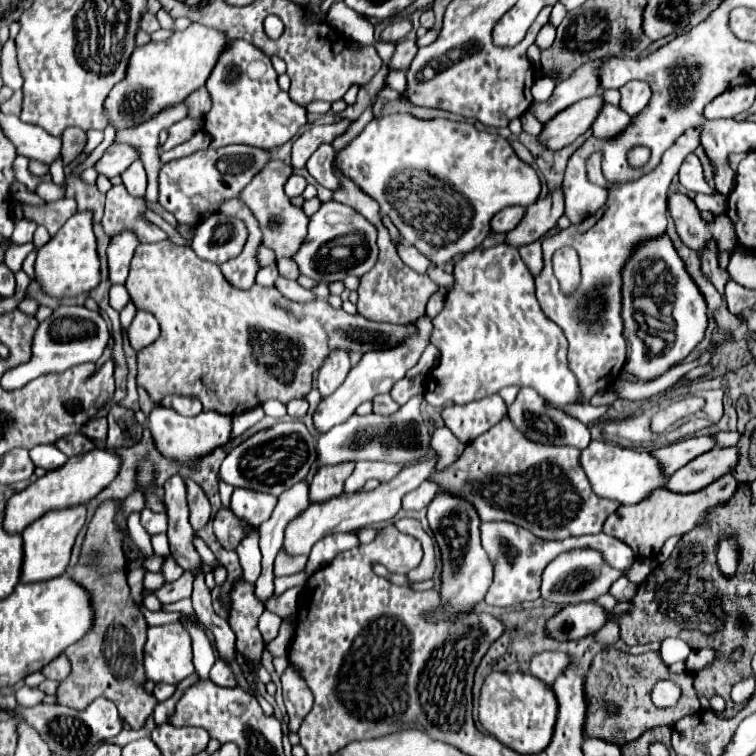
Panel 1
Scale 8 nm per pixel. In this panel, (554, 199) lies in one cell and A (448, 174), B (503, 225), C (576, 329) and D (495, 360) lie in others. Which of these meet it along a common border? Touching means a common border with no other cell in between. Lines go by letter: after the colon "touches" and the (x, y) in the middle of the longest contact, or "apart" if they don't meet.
A: touches (533, 202)
B: touches (519, 222)
C: touches (548, 233)
D: touches (511, 245)

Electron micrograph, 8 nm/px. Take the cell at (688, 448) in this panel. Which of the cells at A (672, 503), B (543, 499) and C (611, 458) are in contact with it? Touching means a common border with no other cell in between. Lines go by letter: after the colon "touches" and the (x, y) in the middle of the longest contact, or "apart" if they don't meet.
A: apart
B: apart
C: touches (660, 462)

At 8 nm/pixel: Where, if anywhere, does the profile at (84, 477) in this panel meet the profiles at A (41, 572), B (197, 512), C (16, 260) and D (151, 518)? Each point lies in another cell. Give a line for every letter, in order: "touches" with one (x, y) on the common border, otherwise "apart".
A: touches (52, 509)
B: apart
C: apart
D: apart

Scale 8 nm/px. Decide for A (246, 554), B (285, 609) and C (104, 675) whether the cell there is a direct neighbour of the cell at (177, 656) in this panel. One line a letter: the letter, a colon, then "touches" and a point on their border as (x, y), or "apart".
A: apart
B: apart
C: touches (142, 654)

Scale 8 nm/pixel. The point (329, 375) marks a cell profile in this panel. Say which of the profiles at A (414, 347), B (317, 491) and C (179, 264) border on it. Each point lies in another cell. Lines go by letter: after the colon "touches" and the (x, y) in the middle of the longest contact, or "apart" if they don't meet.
A: touches (339, 386)
B: apart
C: touches (331, 352)

